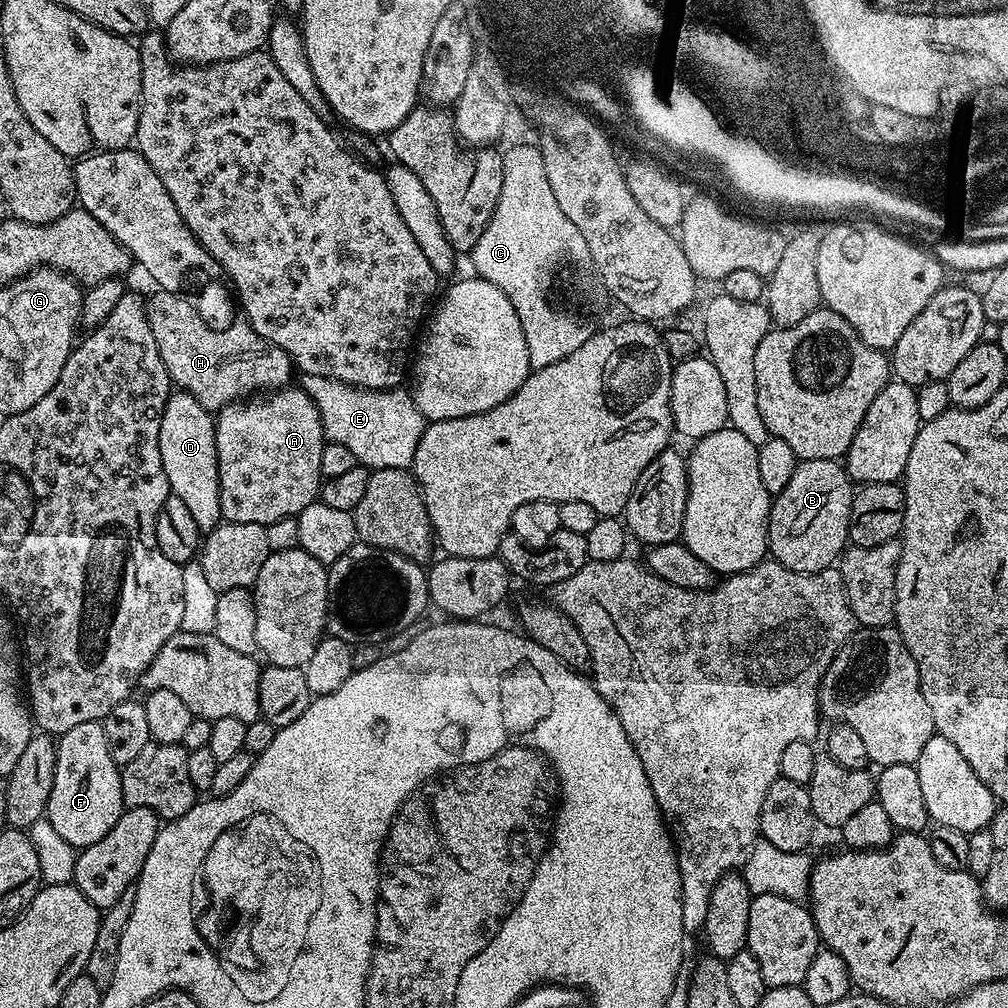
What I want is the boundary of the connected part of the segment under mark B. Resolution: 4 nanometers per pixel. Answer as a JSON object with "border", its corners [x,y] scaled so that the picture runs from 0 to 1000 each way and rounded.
{"border":[[[795,456],[779,485],[768,492],[762,515],[765,555],[789,567],[826,563],[842,543],[847,477],[833,456]]]}

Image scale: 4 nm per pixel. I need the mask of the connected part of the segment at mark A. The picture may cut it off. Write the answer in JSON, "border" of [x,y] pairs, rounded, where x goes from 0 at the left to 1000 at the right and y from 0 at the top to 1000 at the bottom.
{"border":[[[290,384],[275,385],[269,391],[254,391],[245,399],[225,401],[213,414],[218,511],[227,520],[276,518],[276,514],[295,513],[304,502],[314,499],[319,479],[319,446],[323,439],[319,415],[315,403],[304,392],[301,384]]]}

